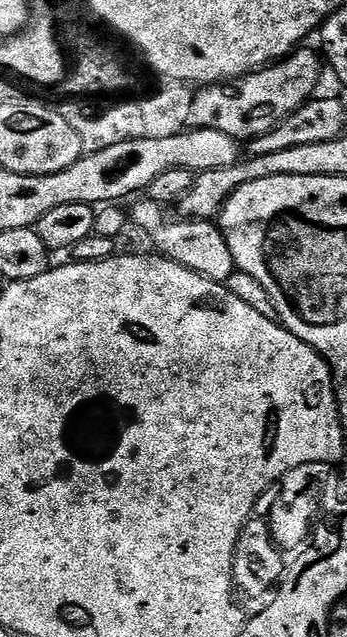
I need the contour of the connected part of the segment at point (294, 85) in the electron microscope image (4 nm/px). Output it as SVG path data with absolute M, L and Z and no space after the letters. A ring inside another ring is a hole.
M297 48L279 63L272 63L227 83L205 84L195 94L193 106L190 107L191 124L198 129L222 131L222 135L230 135L241 143L250 142L275 129L294 111L313 100L317 92L322 57L315 48L304 48Z

